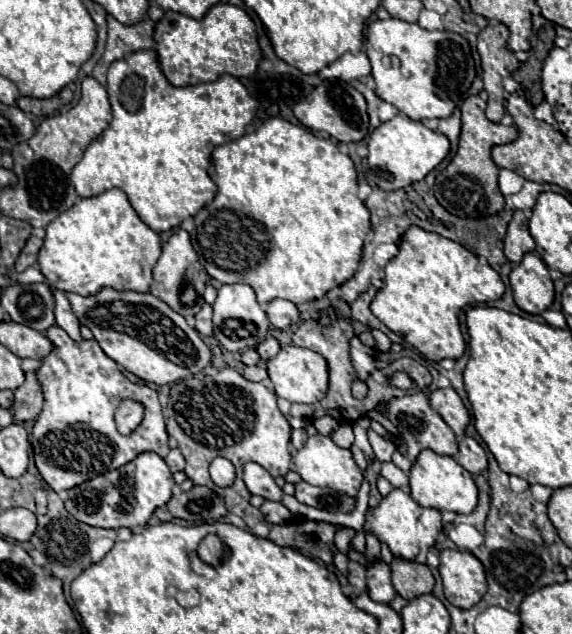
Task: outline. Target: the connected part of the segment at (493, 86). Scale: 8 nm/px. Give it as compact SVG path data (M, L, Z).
M489 25L477 35L477 51L481 55L483 69L483 87L489 93L485 115L491 121L501 121L505 115L505 91L501 87L501 79L511 75L519 61L507 49L509 29L505 25Z

